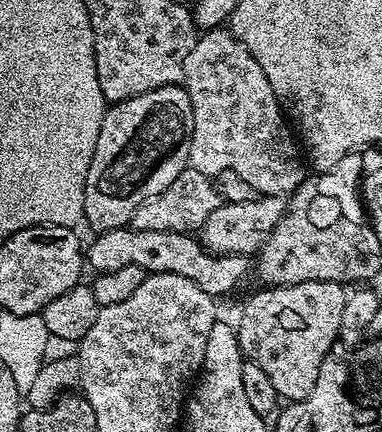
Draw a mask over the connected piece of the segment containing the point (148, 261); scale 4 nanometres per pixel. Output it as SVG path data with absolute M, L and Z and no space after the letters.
M113 229L107 233L97 234L95 241L88 245L88 265L94 268L95 274L116 271L116 267L144 267L147 274L152 273L175 273L184 275L184 279L192 279L200 287L200 291L210 294L215 299L221 299L225 293L230 293L246 276L251 276L252 261L249 256L241 253L211 253L202 246L197 236L189 233L169 233L168 231L140 231L139 229Z

